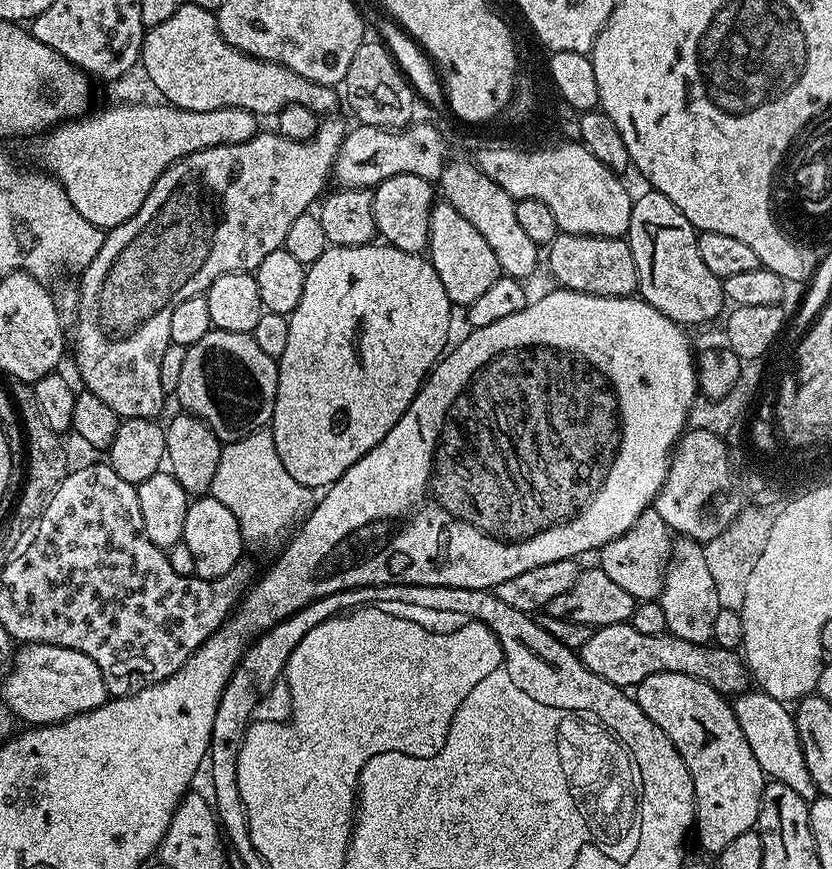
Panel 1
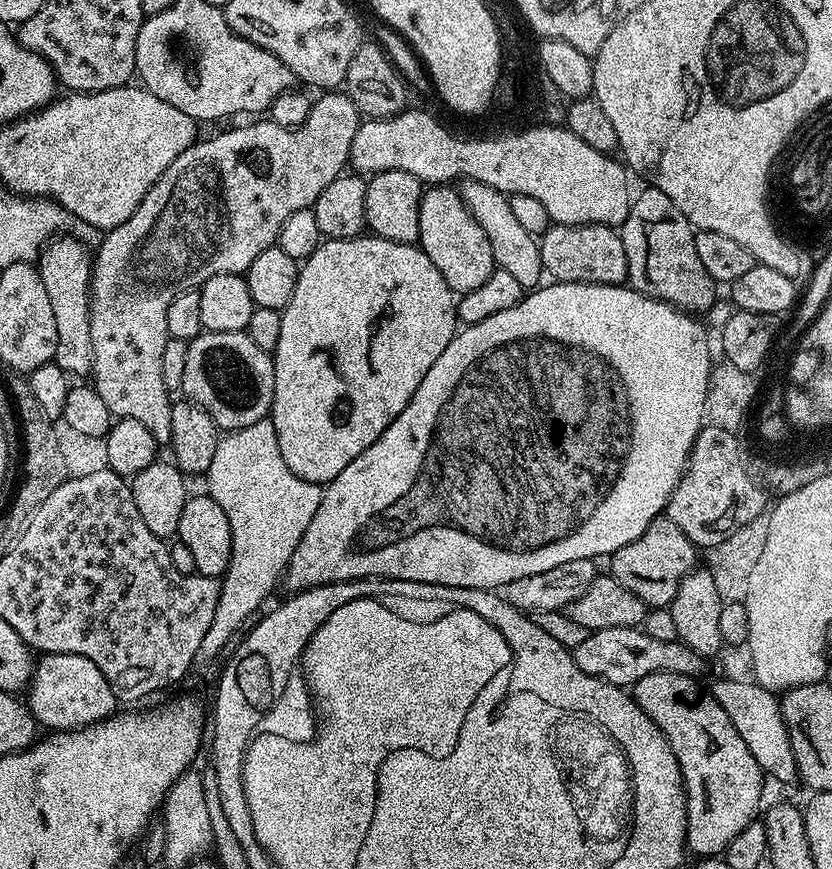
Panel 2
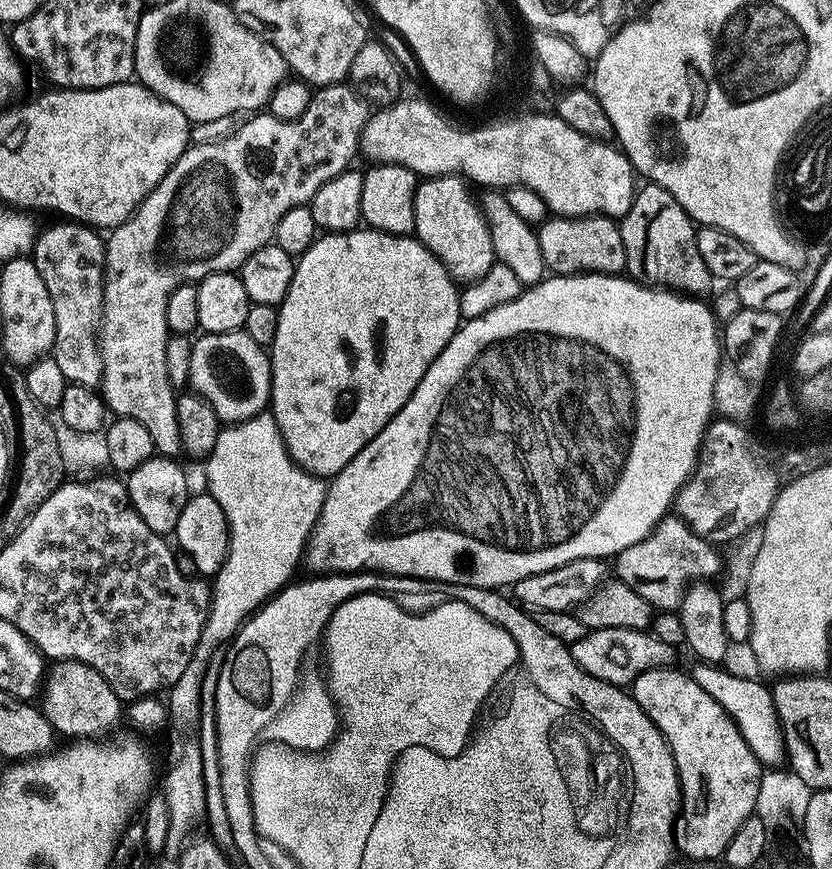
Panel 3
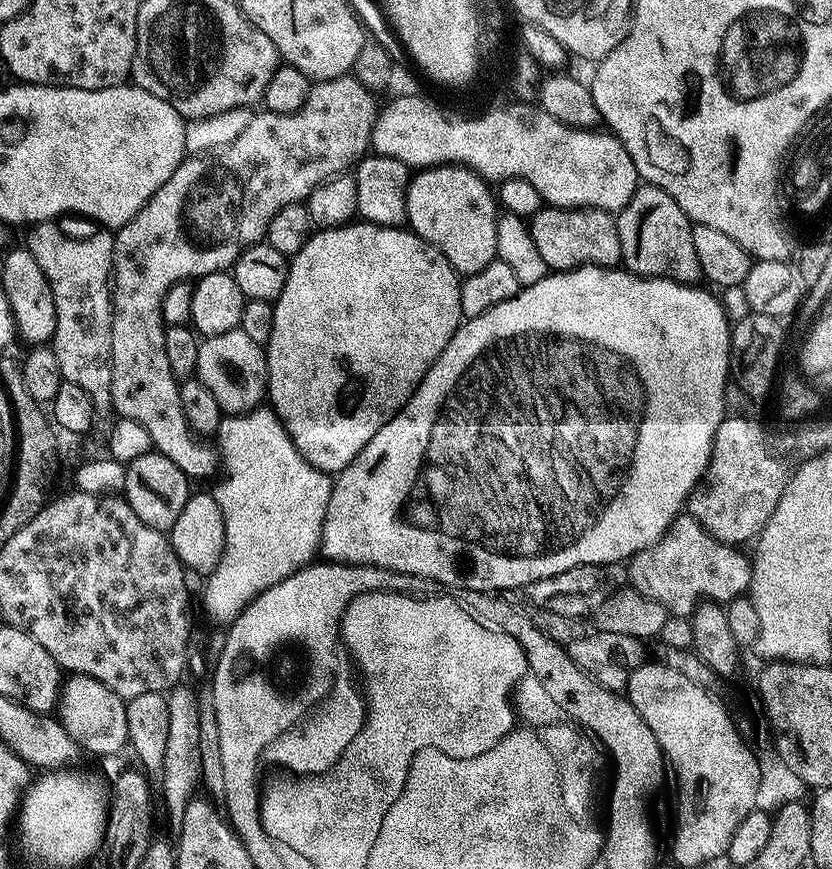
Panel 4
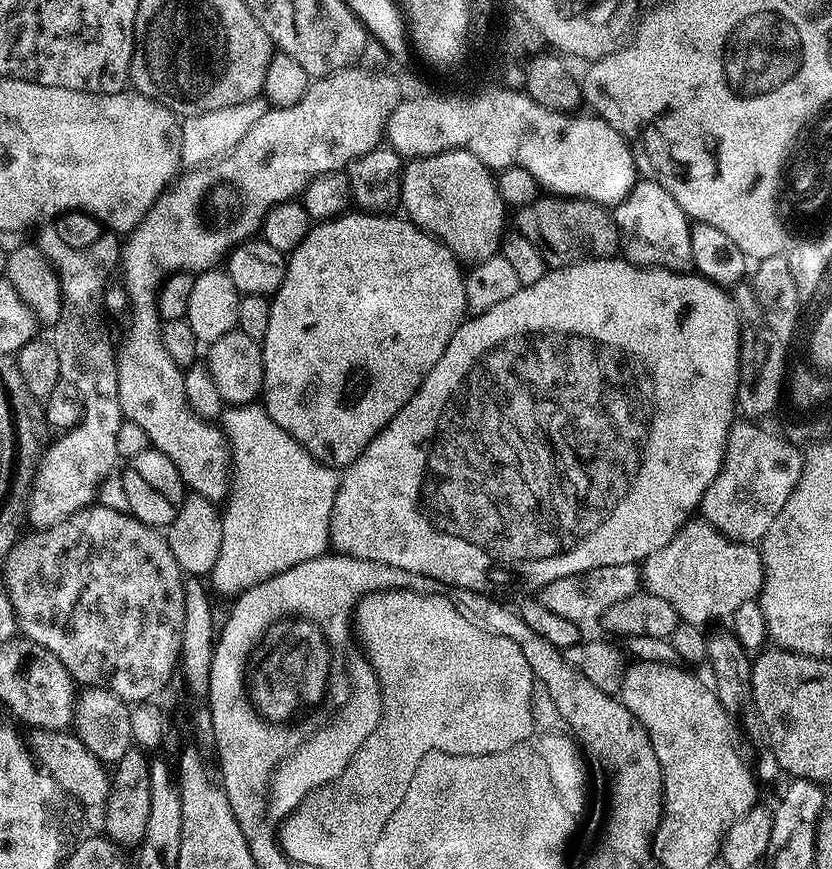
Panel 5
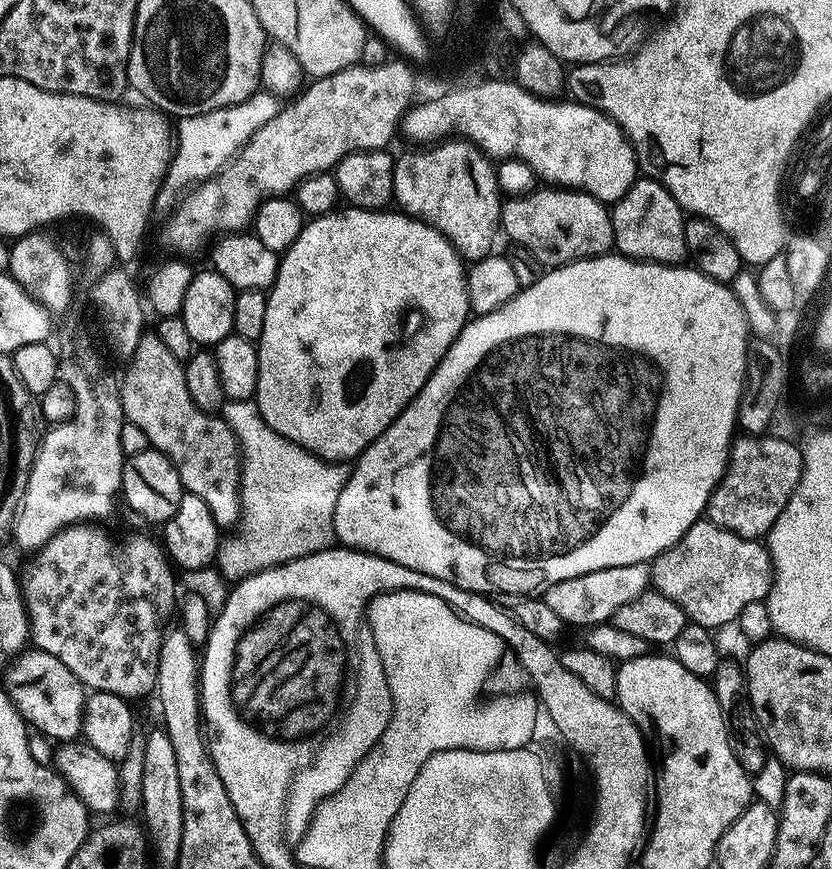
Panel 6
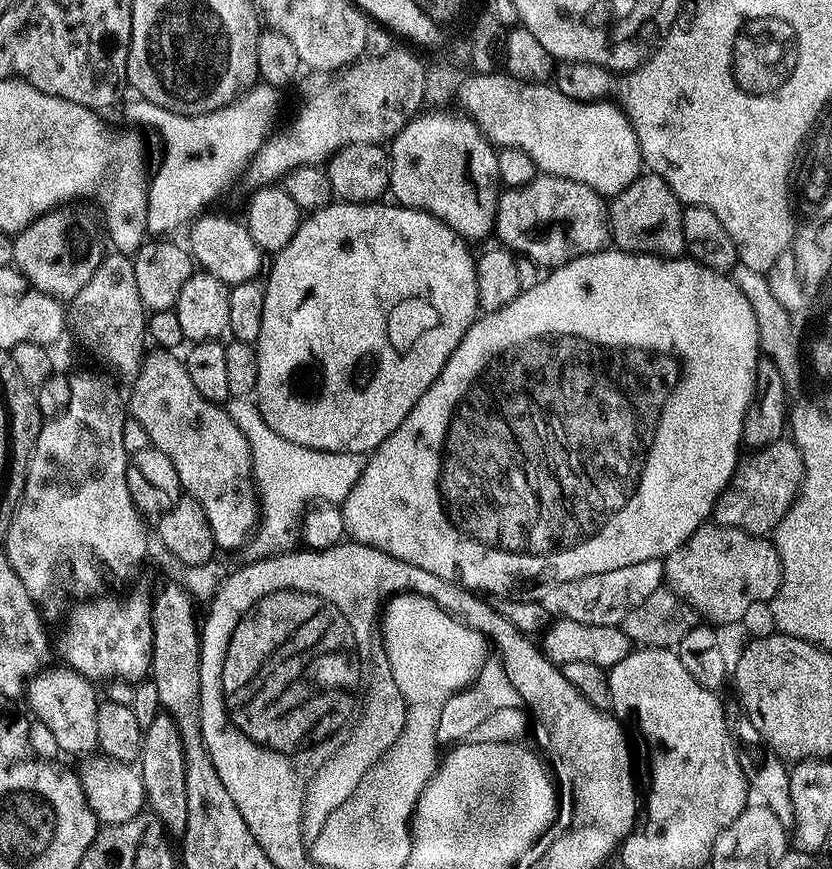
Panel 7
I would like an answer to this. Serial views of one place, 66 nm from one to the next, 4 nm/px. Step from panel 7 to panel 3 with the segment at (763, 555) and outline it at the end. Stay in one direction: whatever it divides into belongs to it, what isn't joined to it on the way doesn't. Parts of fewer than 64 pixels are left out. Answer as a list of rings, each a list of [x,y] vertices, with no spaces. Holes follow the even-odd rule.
[[[669,514],[646,539],[615,557],[615,575],[623,584],[630,586],[634,594],[642,594],[642,598],[646,598],[653,609],[676,612],[694,584],[711,581],[711,576],[719,574],[720,556],[716,551],[708,541],[694,534],[685,520]]]

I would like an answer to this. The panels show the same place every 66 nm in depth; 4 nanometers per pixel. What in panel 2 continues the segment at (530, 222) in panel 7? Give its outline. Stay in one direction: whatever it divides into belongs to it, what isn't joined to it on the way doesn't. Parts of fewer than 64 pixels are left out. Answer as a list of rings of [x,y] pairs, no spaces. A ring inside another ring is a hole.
[[[553,224],[538,240],[542,266],[553,281],[565,284],[619,284],[628,279],[626,246],[610,224]]]

